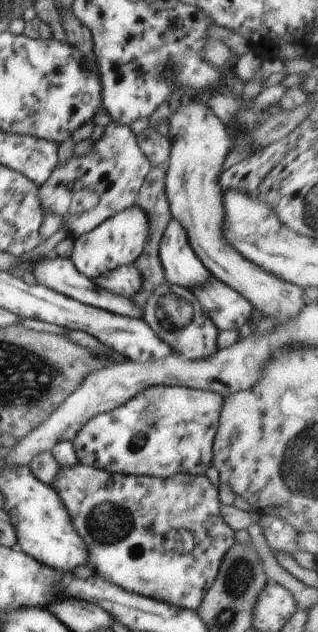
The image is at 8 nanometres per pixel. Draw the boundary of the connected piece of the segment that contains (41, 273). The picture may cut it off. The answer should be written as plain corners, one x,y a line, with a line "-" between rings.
42,256
37,262
33,263
32,275
41,286
49,290
57,291
66,297
75,299
87,306
94,306
121,316
142,319
143,309
140,310
130,298
117,296
95,286
91,279
81,274
72,263
70,258
59,258
58,256

